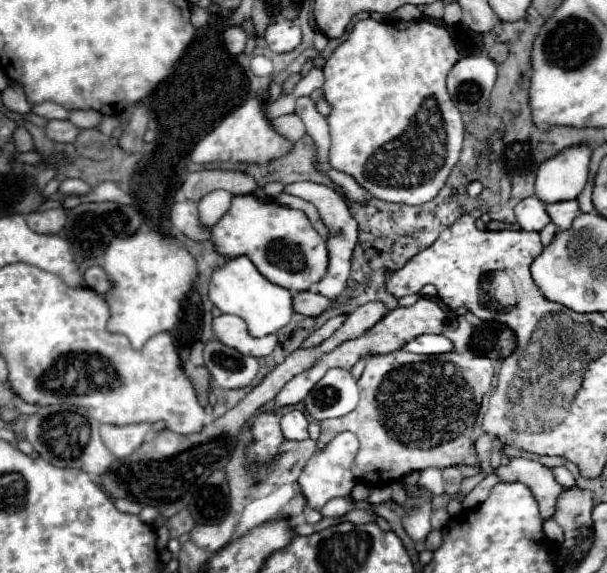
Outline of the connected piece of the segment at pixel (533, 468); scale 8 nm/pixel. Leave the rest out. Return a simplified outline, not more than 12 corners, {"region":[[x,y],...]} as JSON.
{"region":[[513,459],[495,471],[501,481],[523,481],[539,501],[541,517],[553,519],[563,485],[553,469]]}

